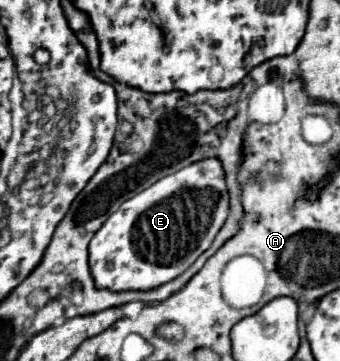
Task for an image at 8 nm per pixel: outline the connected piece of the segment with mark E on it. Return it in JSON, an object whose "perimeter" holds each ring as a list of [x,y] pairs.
{"perimeter":[[[205,158],[169,174],[125,200],[89,242],[89,270],[97,288],[153,290],[183,274],[213,242],[229,212],[219,160]]]}

